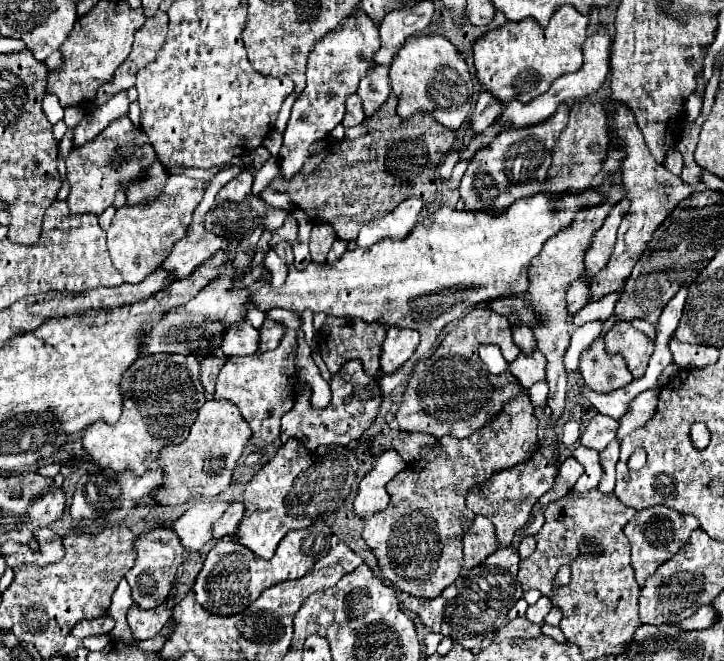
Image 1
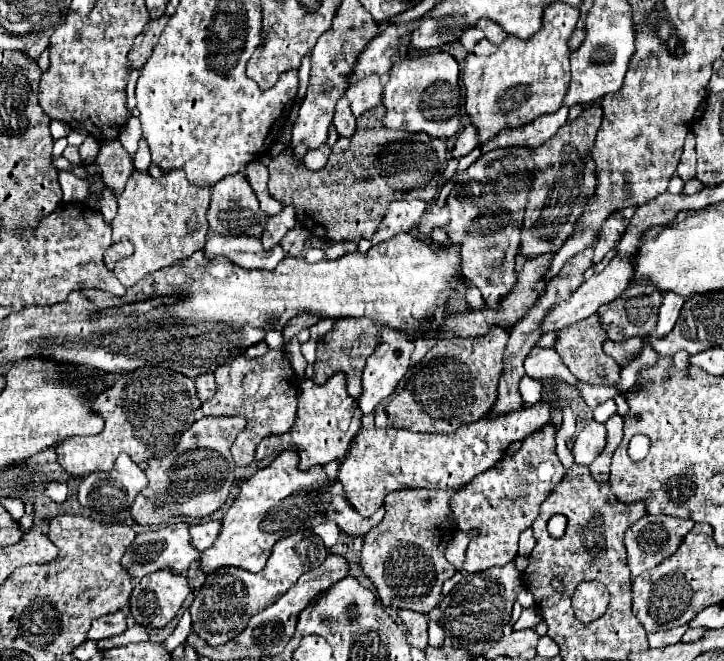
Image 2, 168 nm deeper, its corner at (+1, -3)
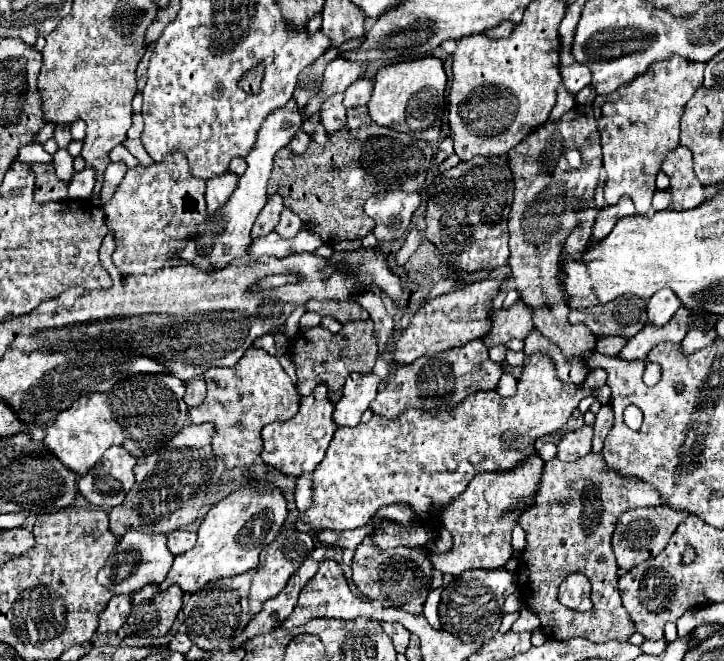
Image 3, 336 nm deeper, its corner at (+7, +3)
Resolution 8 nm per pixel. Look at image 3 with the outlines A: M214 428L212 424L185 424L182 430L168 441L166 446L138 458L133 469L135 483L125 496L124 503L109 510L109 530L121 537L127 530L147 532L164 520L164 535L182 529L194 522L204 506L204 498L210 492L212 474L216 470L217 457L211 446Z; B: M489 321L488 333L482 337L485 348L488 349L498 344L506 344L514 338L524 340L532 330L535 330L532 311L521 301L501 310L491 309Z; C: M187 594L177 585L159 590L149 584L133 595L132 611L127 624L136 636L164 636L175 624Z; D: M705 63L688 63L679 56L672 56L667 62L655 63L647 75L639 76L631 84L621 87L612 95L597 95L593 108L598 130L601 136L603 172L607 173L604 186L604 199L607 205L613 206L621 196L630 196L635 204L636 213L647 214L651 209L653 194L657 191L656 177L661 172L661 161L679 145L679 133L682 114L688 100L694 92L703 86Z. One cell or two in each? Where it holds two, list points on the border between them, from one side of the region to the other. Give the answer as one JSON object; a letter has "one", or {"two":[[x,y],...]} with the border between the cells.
{"A":"one","B":"one","C":"one","D":"one"}

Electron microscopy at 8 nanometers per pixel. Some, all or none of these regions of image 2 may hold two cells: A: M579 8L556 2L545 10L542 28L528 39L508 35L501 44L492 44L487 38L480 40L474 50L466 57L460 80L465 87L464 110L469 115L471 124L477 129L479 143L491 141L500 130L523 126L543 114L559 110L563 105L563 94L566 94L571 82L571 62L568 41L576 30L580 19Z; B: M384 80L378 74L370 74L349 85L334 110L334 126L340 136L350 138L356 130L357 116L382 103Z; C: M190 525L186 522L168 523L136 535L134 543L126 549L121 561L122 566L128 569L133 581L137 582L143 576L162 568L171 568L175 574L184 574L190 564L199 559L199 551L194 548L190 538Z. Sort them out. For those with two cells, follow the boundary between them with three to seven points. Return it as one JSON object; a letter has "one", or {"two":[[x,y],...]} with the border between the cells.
{"A":"one","B":{"two":[[345,94],[351,112],[356,117]]},"C":"one"}

